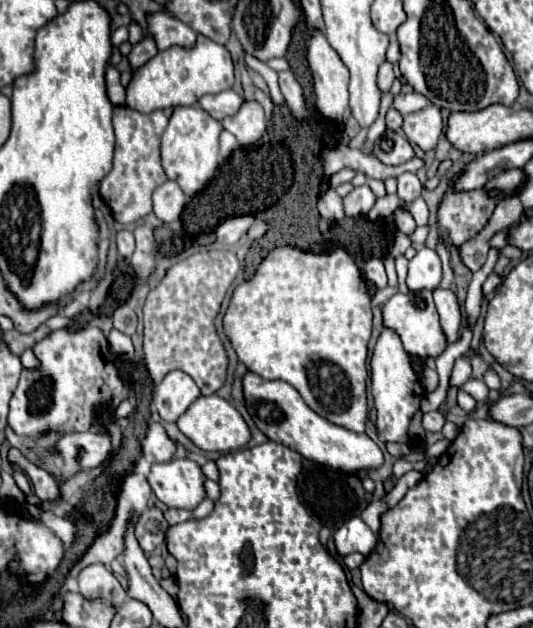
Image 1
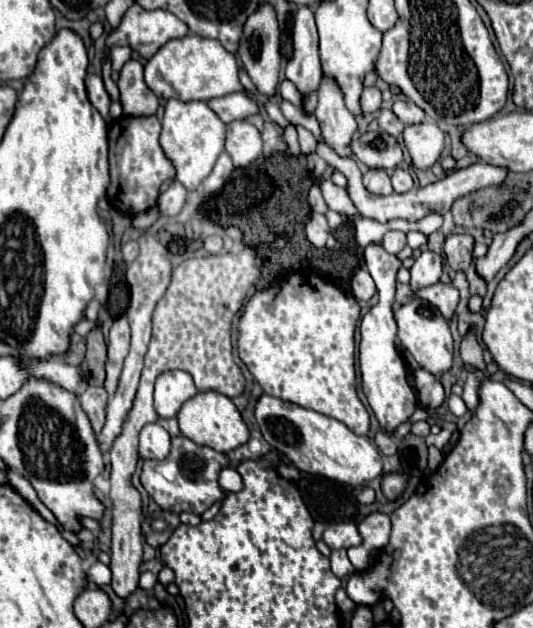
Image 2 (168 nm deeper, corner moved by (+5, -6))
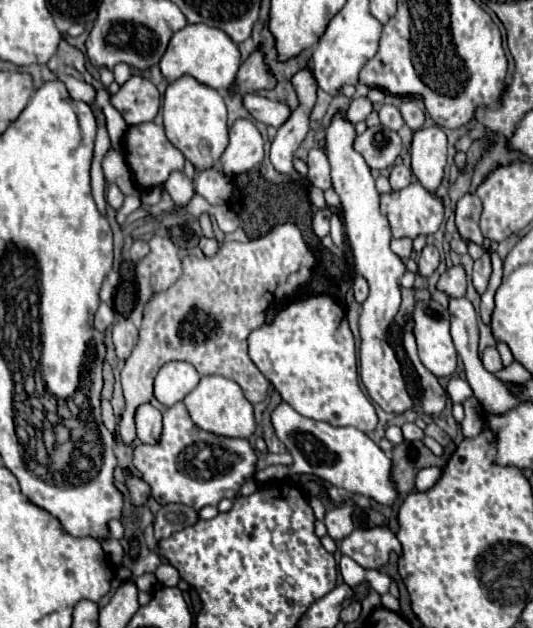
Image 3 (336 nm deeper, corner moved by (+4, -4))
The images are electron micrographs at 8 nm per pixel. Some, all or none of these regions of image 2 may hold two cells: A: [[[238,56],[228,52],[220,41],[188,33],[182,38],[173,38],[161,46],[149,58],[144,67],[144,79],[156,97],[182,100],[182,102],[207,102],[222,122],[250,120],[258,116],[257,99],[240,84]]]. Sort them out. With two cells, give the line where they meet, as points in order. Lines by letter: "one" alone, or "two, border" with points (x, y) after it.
A: two, border (208, 101), (226, 93), (243, 91), (256, 102)

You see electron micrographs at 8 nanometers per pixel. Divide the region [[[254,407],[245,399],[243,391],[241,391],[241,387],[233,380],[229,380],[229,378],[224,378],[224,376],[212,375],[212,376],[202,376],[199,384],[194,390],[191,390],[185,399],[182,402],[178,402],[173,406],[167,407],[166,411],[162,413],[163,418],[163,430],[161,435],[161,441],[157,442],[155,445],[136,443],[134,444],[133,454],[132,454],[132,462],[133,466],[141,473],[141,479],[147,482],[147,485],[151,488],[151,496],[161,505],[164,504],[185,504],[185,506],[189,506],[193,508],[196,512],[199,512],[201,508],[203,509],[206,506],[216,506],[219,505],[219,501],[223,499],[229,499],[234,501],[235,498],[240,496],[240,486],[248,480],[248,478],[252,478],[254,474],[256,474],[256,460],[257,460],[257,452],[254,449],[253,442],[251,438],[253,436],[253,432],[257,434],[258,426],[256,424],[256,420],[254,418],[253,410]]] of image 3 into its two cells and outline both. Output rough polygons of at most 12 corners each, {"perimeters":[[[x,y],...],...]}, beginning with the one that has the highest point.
{"perimeters":[[[202,376],[182,402],[192,422],[222,438],[258,432],[239,384]],[[178,402],[132,462],[161,505],[234,501],[251,439],[197,428]]]}

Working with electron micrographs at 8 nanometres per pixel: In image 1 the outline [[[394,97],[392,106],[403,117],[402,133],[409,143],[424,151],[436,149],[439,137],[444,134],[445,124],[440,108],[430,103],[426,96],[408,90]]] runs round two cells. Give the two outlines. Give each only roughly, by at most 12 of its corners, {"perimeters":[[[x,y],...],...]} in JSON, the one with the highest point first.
{"perimeters":[[[410,89],[392,101],[402,116],[430,105],[423,94]],[[430,103],[402,117],[401,132],[424,151],[445,131],[440,108]]]}

